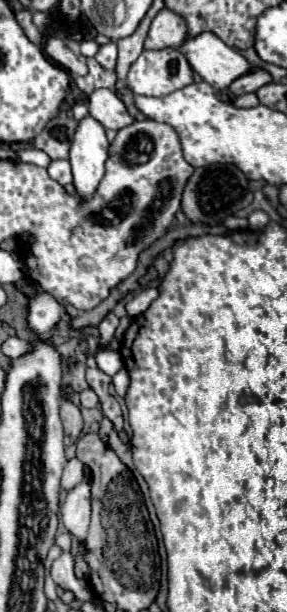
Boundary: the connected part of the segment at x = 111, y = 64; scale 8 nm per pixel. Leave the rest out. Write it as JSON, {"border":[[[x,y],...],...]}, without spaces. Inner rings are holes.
{"border":[[[105,43],[99,47],[97,55],[95,55],[97,63],[105,69],[115,69],[115,63],[117,63],[117,45],[115,43]]]}

